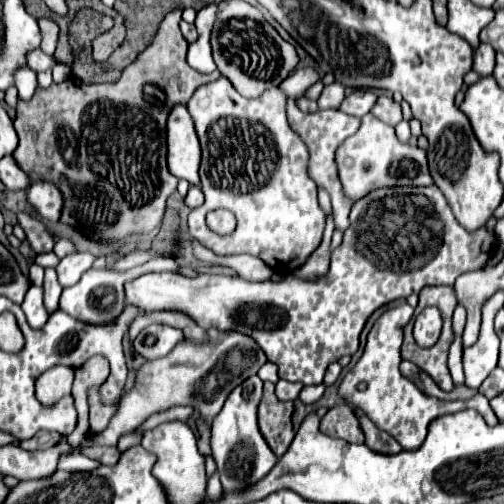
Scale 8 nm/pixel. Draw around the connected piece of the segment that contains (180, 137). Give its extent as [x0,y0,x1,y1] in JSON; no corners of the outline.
[167,104,201,184]

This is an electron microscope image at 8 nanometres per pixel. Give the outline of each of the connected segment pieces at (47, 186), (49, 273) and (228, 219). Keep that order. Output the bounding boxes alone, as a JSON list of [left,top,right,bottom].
[[27,182,63,222],[43,268,61,314],[207,210,235,234]]

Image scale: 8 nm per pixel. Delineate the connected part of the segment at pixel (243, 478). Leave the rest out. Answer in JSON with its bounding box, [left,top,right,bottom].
[211,376,277,492]

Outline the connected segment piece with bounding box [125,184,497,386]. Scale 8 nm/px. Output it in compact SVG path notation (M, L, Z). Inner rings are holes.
M393 186L379 188L367 194L353 204L349 216L349 228L345 230L343 242L337 250L333 250L331 268L325 278L319 282L299 280L295 276L287 276L281 282L249 282L241 276L195 276L187 278L175 272L153 272L143 274L125 286L127 304L139 306L143 310L181 310L189 314L201 328L217 328L217 330L239 330L255 338L255 342L263 348L269 362L279 366L279 378L299 384L321 384L323 374L329 364L337 362L341 356L353 356L359 348L359 334L367 322L367 318L381 306L407 298L409 294L417 294L423 286L453 286L457 276L479 270L487 264L497 248L495 240L495 218L487 222L477 232L467 232L447 206L443 194L439 194L437 186L415 188L415 186Z

